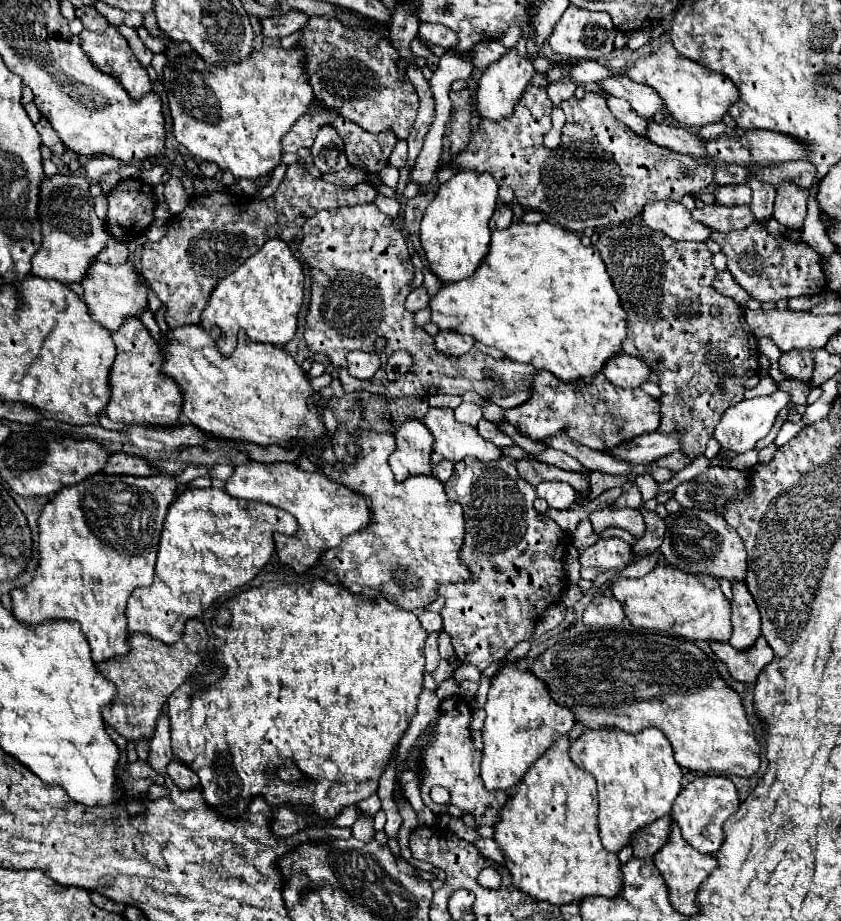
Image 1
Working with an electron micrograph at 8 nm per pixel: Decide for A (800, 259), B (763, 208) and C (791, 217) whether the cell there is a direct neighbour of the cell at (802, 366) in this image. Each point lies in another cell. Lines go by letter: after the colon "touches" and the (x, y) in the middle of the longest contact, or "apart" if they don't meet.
A: apart
B: apart
C: apart

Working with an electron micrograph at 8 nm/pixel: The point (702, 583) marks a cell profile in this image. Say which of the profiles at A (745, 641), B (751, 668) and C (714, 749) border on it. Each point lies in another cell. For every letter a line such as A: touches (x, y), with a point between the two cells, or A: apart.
A: touches (730, 620)
B: touches (719, 641)
C: touches (660, 632)

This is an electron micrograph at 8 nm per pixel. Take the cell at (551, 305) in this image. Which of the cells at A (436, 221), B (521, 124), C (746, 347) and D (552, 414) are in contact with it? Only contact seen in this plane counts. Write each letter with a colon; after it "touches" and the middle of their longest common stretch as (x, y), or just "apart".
A: touches (478, 264)
B: touches (561, 227)
C: touches (617, 294)
D: touches (567, 381)

